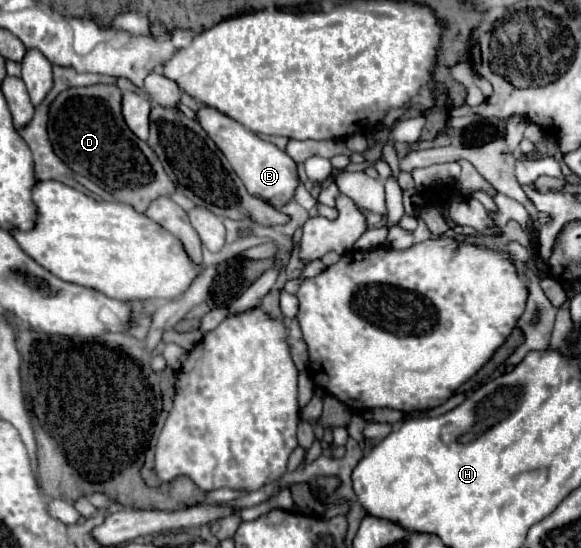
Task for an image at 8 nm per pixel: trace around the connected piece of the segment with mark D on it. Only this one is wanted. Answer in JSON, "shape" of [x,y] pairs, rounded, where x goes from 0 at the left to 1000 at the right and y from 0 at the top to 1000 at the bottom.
{"shape":[[[170,151],[105,166],[84,192],[81,243],[95,283],[119,308],[157,327],[191,352],[198,367],[219,370],[239,389],[250,389],[263,363],[301,349],[263,272],[250,257],[239,257],[215,228],[208,210],[208,162],[201,155]]]}

